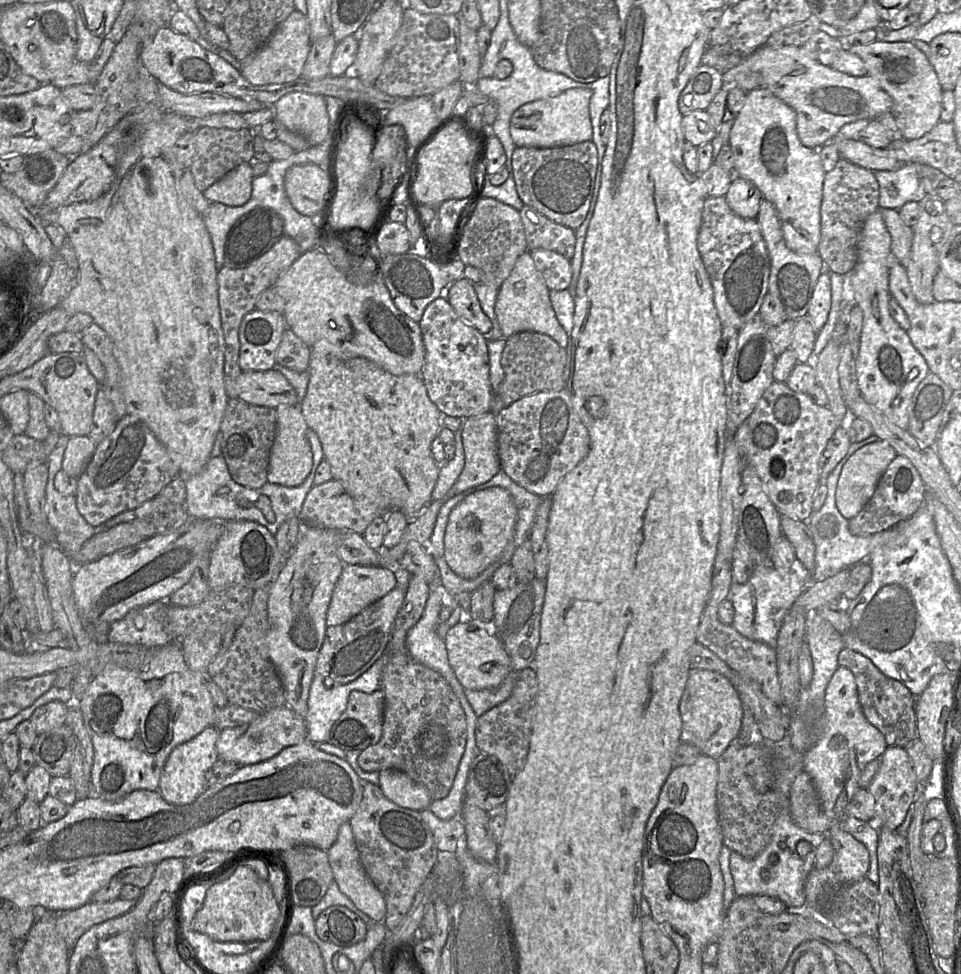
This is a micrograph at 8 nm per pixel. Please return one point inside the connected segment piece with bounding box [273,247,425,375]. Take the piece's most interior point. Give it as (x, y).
(320, 301)

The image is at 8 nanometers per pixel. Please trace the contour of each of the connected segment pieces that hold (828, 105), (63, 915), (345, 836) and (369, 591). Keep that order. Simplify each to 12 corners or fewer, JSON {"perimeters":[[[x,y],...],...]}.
{"perimeters":[[[763,45],[745,59],[708,46],[701,64],[743,61],[795,111],[813,150],[845,124],[891,112],[873,77],[854,77],[802,46]],[[116,899],[58,913],[56,929],[71,950],[92,926],[130,911]],[[349,822],[327,851],[341,892],[374,922],[384,897],[363,868]],[[344,564],[326,625],[348,622],[396,587],[391,566]]]}

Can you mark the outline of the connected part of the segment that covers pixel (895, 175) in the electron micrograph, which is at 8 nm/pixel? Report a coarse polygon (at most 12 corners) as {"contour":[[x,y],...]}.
{"contour":[[929,165],[873,171],[879,208],[899,210],[935,194],[945,178]]}

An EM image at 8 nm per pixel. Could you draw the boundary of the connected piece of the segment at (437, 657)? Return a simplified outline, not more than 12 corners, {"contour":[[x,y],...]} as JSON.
{"contour":[[432,587],[422,616],[407,632],[405,646],[417,663],[437,671],[466,716],[467,739],[478,717],[448,661],[437,633],[447,597]]}

